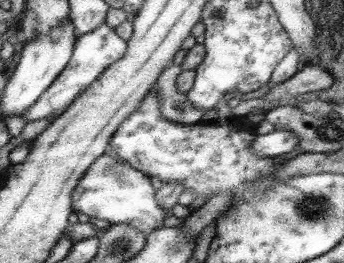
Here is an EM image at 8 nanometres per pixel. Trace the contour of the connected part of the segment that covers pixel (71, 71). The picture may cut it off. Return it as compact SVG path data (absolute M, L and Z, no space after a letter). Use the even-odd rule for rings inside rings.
M106 23L91 33L78 36L70 63L67 64L66 69L59 75L58 79L42 93L37 103L27 111L23 117L25 121L31 122L37 121L37 119L52 121L57 119L66 112L66 109L74 103L78 96L81 96L95 80L99 79L107 67L126 55L127 47L129 46L122 37L119 37L117 30Z

